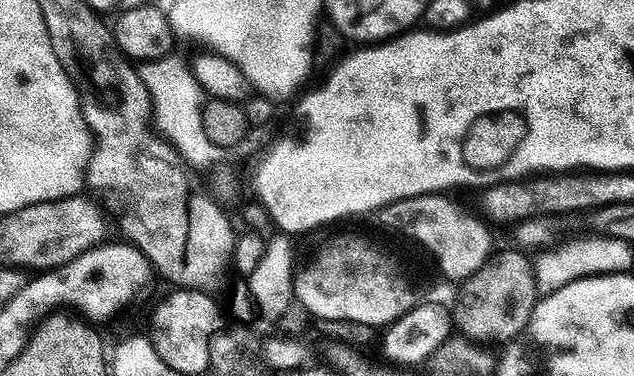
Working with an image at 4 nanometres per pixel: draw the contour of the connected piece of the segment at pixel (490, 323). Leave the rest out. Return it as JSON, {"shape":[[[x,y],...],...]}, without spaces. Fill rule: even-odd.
{"shape":[[[499,250],[458,286],[460,295],[454,305],[454,326],[463,337],[477,344],[507,344],[519,339],[538,301],[536,272],[530,258],[520,250]]]}

